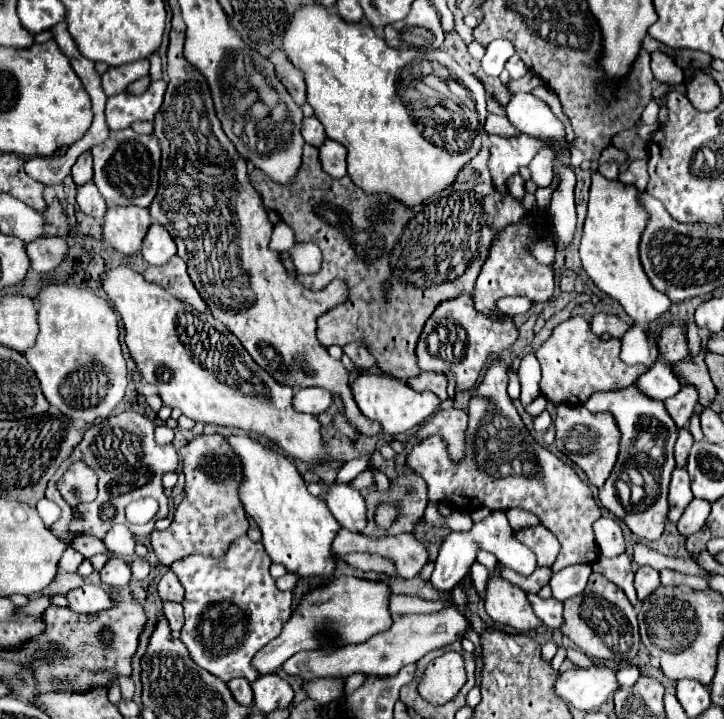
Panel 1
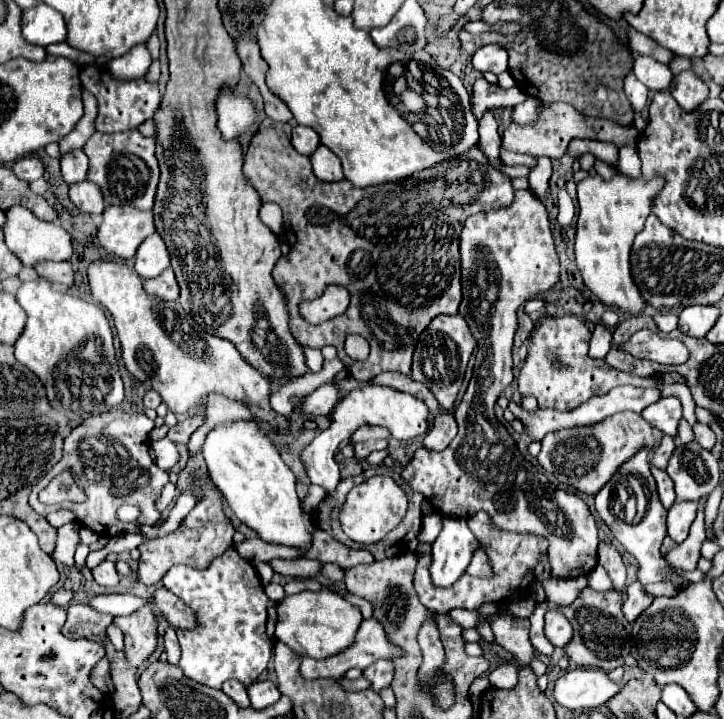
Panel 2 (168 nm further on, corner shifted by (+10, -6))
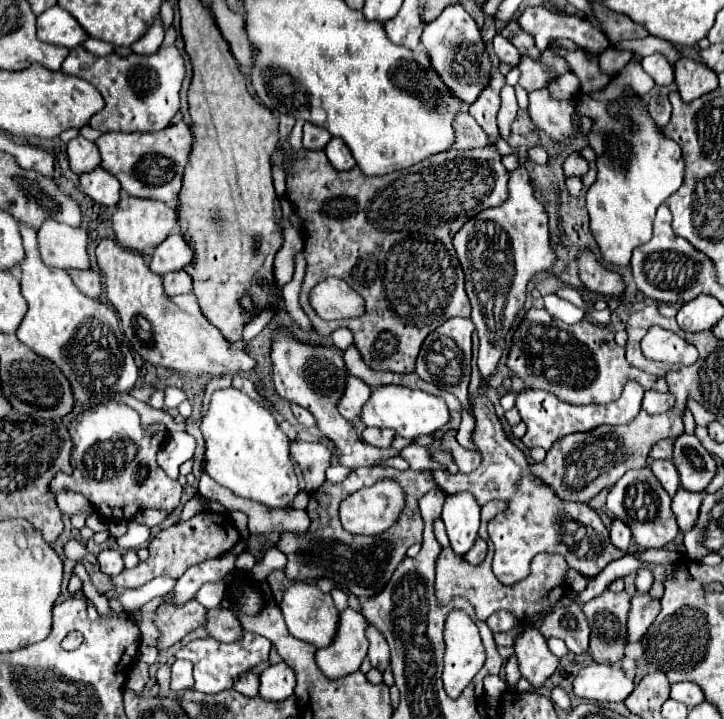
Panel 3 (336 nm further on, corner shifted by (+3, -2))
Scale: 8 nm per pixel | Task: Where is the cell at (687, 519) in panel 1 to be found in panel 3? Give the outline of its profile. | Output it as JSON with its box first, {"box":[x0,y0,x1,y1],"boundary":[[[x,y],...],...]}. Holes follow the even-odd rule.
{"box":[673,488,703,532],"boundary":[[[681,488],[673,496],[673,512],[677,516],[677,524],[681,532],[687,532],[695,526],[701,500],[703,500],[703,494],[693,494],[691,490],[681,490]]]}

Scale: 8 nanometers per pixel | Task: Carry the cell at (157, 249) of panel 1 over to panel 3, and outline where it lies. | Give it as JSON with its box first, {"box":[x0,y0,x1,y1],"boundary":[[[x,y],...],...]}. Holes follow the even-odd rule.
{"box":[149,230,193,276],"boundary":[[[175,230],[157,246],[157,250],[151,256],[149,266],[155,274],[163,276],[167,272],[175,272],[175,270],[185,268],[191,260],[193,260],[193,250],[185,242],[183,234],[179,230]]]}

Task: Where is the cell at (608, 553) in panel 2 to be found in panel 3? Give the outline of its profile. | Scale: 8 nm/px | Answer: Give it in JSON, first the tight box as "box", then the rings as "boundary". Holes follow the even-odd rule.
{"box":[609,518,631,552],"boundary":[[[615,518],[615,520],[611,522],[609,534],[611,534],[611,542],[613,542],[619,550],[625,552],[625,550],[629,548],[629,542],[631,542],[631,530],[629,530],[629,526],[625,526],[625,522],[621,522],[619,518]]]}

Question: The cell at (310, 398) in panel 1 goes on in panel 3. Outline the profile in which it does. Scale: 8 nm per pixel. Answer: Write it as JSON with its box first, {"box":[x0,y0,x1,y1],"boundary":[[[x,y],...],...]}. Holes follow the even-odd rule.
{"box":[339,376,371,420],"boundary":[[[349,376],[347,388],[345,388],[345,392],[341,396],[341,402],[339,402],[341,416],[345,416],[347,420],[359,418],[361,406],[365,406],[365,402],[369,400],[369,394],[371,394],[371,388],[367,384],[363,384],[361,378]]]}

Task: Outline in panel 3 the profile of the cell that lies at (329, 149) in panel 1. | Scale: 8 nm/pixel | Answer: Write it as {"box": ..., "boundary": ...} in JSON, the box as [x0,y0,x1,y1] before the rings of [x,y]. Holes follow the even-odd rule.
{"box":[325,138,355,170],"boundary":[[[331,138],[329,144],[325,146],[325,152],[335,170],[351,170],[355,166],[355,158],[353,158],[349,146],[345,146],[345,142],[341,142],[341,138]]]}

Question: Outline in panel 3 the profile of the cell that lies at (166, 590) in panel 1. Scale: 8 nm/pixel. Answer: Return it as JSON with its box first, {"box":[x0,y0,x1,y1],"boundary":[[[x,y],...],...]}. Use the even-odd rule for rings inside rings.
{"box":[205,606,241,642],"boundary":[[[221,606],[209,610],[205,628],[219,642],[237,642],[237,638],[241,638],[241,624],[229,610]]]}

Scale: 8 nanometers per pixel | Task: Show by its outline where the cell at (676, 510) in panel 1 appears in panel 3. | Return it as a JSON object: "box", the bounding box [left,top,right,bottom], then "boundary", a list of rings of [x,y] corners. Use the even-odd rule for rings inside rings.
{"box":[651,460,679,496],"boundary":[[[653,460],[651,462],[651,472],[657,476],[657,480],[661,482],[661,486],[671,496],[675,496],[675,492],[679,488],[679,474],[677,474],[673,462],[671,460]]]}

